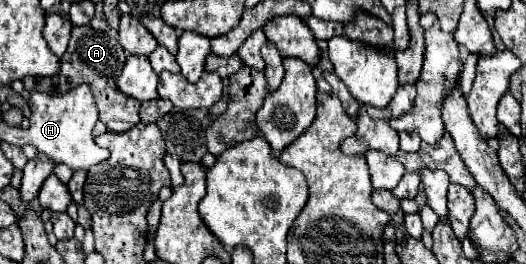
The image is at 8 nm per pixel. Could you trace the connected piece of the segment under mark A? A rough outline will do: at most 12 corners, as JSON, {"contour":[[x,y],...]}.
{"contour":[[74,26],[54,78],[26,90],[94,92],[110,132],[140,122],[140,102],[116,84],[126,54],[116,36]]}

